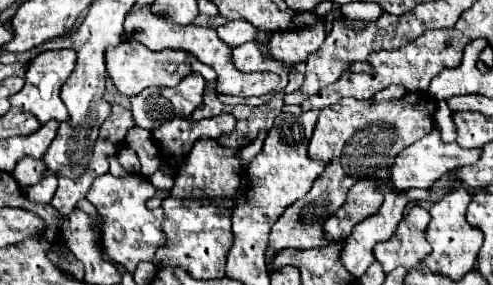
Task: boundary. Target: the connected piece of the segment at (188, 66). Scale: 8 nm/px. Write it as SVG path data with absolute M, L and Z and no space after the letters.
M124 41L118 47L108 47L104 53L106 59L106 71L110 75L110 79L114 81L116 89L128 97L134 97L136 93L140 93L146 87L176 87L188 73L196 71L200 73L206 81L216 81L216 73L212 67L204 65L202 61L198 61L196 57L192 57L192 53L188 51L180 51L180 49L164 49L164 51L150 51L144 45L140 45L138 41Z

